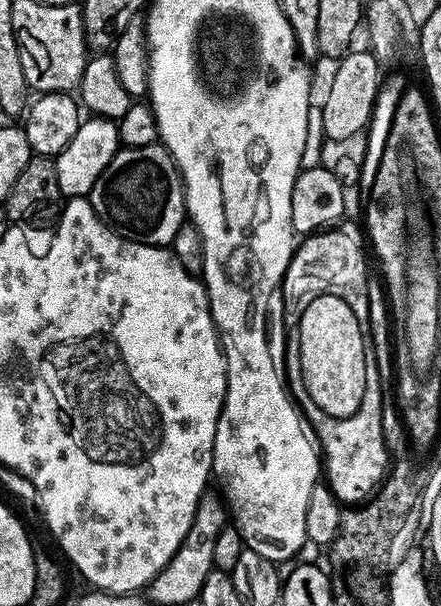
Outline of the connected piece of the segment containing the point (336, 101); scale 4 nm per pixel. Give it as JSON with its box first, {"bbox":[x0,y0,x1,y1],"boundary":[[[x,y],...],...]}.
{"bbox":[322,51,384,142],"boundary":[[[351,51],[337,62],[330,86],[326,89],[326,102],[322,105],[322,129],[330,141],[349,142],[350,137],[363,132],[370,123],[384,73],[369,51]]]}

